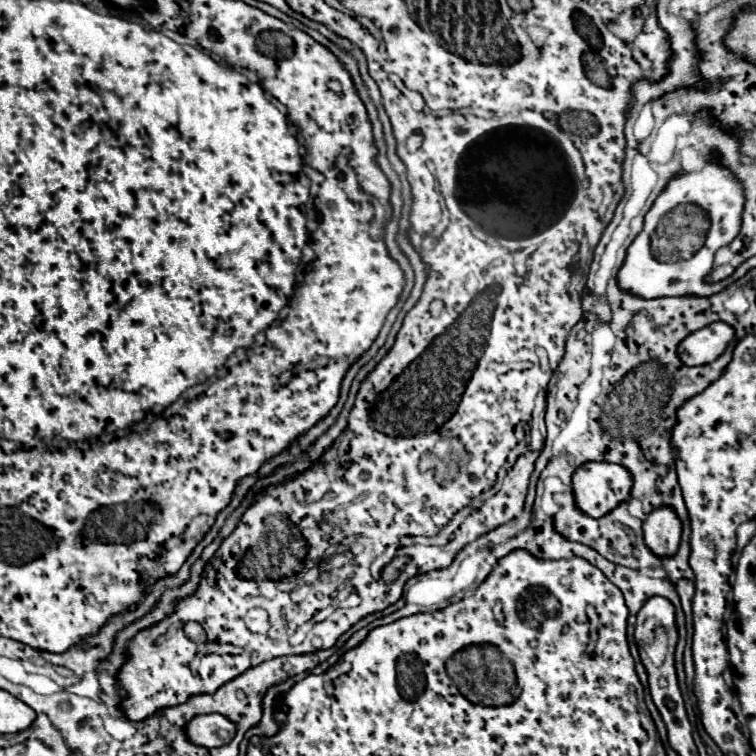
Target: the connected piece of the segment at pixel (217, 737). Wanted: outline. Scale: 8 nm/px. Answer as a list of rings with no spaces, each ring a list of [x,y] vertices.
[[[221,714],[195,716],[191,724],[187,724],[187,736],[193,744],[215,748],[229,744],[237,734],[237,724]]]

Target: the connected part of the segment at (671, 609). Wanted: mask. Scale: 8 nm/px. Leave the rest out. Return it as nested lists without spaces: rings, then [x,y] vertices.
[[[651,596],[647,604],[637,614],[635,624],[635,640],[637,642],[651,642],[655,626],[669,626],[669,632],[677,640],[677,624],[675,624],[675,606],[663,596]]]

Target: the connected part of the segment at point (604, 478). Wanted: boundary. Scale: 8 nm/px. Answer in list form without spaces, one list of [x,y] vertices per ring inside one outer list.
[[[587,462],[573,474],[575,502],[583,512],[601,518],[625,502],[633,488],[631,472],[621,464]]]

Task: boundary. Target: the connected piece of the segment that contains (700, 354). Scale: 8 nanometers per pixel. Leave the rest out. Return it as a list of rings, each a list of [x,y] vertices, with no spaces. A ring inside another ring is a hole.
[[[713,322],[707,328],[701,328],[687,336],[683,344],[679,344],[679,358],[687,366],[709,364],[719,358],[727,344],[733,340],[735,328],[725,322]]]

